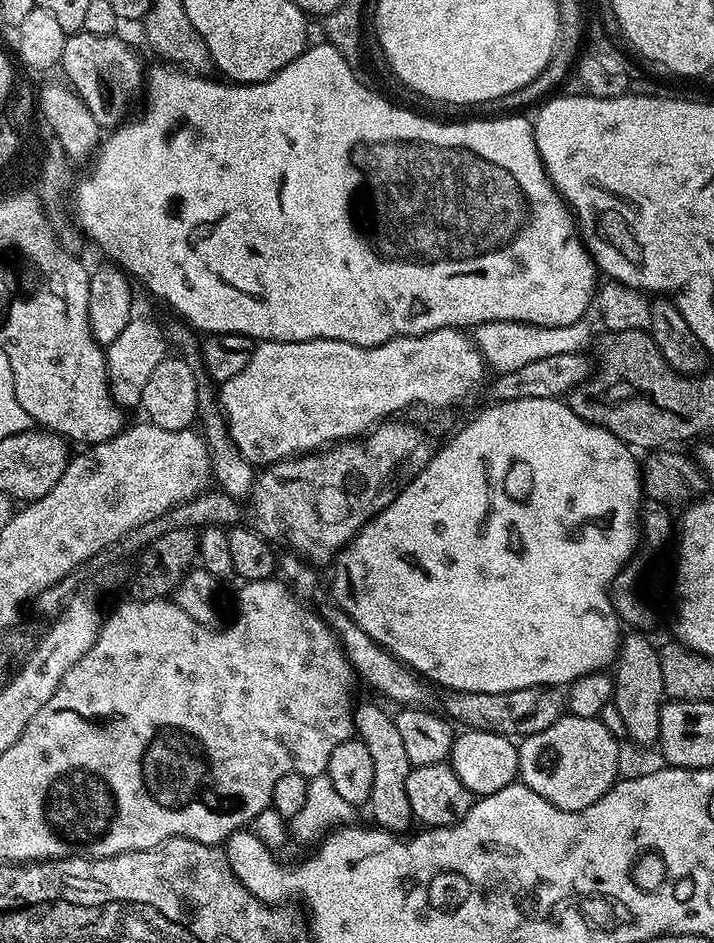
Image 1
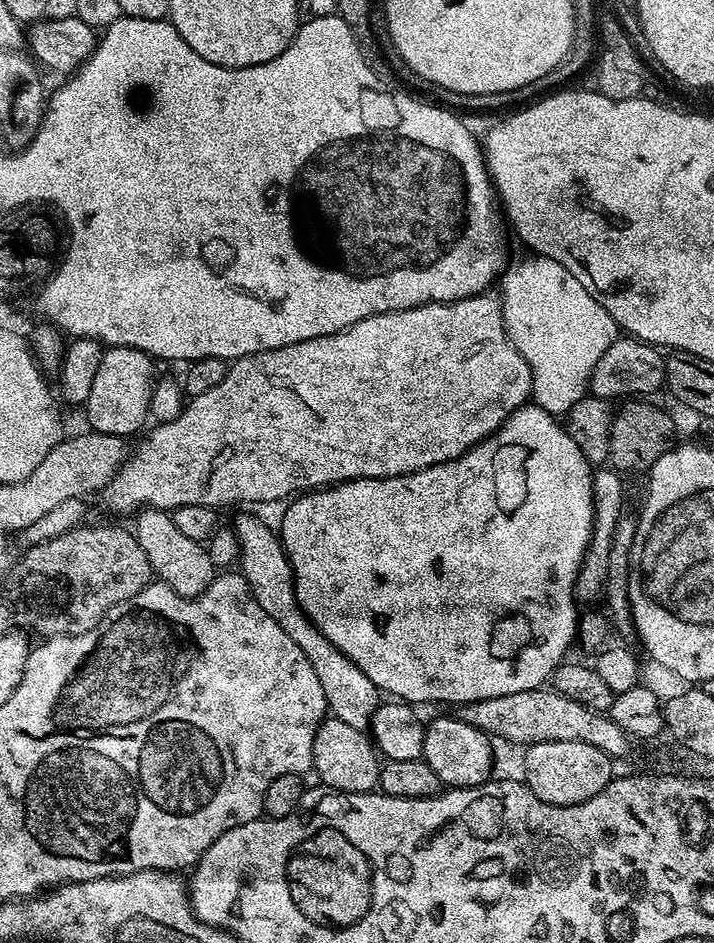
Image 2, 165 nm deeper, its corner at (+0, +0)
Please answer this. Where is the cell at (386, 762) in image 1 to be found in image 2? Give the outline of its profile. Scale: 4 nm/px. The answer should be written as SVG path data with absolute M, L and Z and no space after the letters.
M240 516L236 521L231 521L230 527L236 532L236 537L240 543L240 563L238 571L246 578L246 582L252 591L252 597L294 638L294 646L310 658L310 666L314 666L314 674L318 674L318 683L322 686L322 694L326 694L329 713L335 719L347 722L354 726L354 730L362 733L369 731L374 714L380 709L382 703L382 693L380 689L338 650L312 624L312 620L300 608L300 603L296 597L296 581L292 578L292 567L288 561L288 553L285 552L280 537L264 520L259 520L256 516Z

